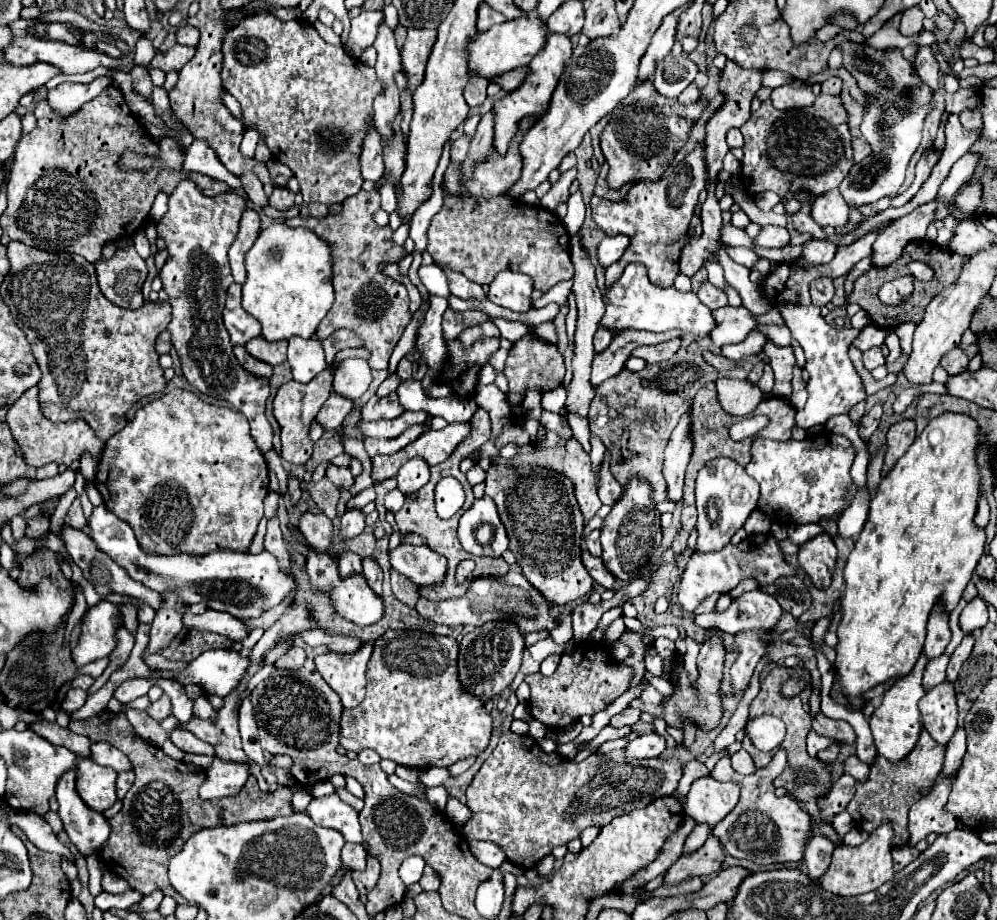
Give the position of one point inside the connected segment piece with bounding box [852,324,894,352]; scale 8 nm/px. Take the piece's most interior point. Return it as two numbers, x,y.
872,335

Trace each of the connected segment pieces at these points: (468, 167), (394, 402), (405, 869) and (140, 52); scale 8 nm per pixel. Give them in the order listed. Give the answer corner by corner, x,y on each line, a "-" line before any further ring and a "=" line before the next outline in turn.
486,112
478,124
476,134
474,134
474,140
470,146
470,158
464,162
464,178
468,178
472,174
474,162
486,158
486,154
490,152
492,132
494,132
494,112
=
390,394
390,396
372,396
368,400
368,404
362,408
362,420
364,422
374,422
374,420
392,420
404,414
402,404
398,402
398,394
=
420,856
406,858
400,866
400,878
402,878
404,886
410,888
412,884
416,884
422,878
422,870
424,870
424,860
=
142,36
136,44
136,60
134,64
142,64
142,66
148,66
148,62
152,60
154,56
154,46
152,46
152,40

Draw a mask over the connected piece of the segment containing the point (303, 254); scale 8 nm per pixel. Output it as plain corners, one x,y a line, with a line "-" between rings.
272,224
266,230
262,230
254,246
248,250
246,260
248,278
242,286
242,306
262,324
262,336
270,342
290,336
310,338
334,302
332,246
328,246
328,242
318,238
312,230
290,228
286,224

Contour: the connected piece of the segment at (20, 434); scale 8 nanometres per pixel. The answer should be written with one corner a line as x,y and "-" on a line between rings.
36,386
26,390
26,394
22,394
22,398
18,398
18,402
14,402
10,406
8,416
6,416
6,422
12,430
12,436
20,444
26,462
32,466
44,466
48,462
72,464
74,460
78,460
82,456
84,450
92,452
92,456
98,460
102,454
104,442
100,442
96,438
94,430
82,418
76,418
74,422
64,422
64,424
54,424
48,418
42,418
42,412
36,404
36,394
38,394

